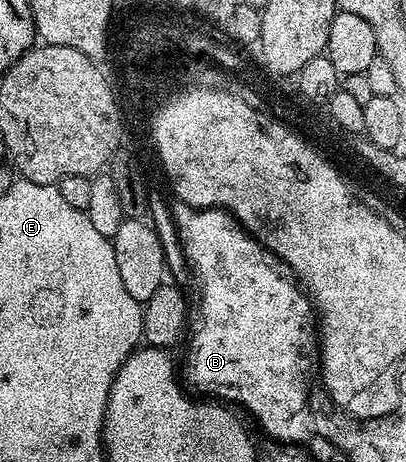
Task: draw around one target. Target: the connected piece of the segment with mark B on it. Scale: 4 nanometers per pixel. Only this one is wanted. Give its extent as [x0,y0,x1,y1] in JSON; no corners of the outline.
[170,200,312,443]

